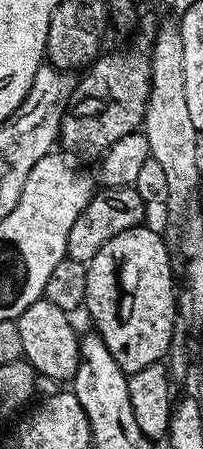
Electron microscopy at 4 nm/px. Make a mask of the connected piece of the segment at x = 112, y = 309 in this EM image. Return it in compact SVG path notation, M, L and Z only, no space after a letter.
M141 224L120 232L91 256L84 306L110 356L127 375L161 361L171 348L178 319L178 282L172 279L169 243L167 246L148 224Z

